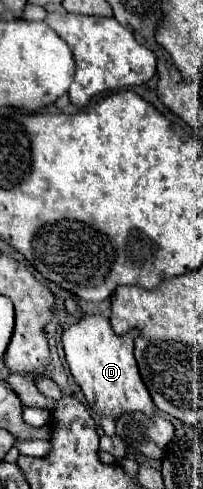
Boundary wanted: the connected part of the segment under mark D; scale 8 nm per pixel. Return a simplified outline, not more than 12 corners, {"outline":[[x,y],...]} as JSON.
{"outline":[[103,316],[63,332],[71,374],[101,416],[157,414],[133,358],[137,330]]}

